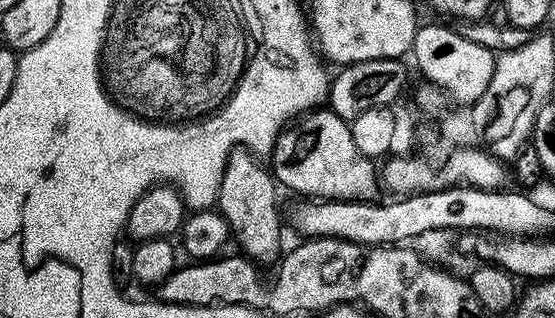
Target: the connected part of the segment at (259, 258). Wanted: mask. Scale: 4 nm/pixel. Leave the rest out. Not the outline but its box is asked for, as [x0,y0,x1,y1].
[215,147,283,266]

